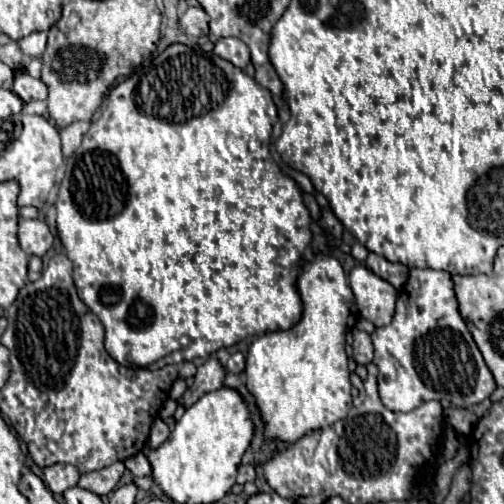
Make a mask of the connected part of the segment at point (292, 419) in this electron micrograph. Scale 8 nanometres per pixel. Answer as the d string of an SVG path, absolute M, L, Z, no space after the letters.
M316 255L314 261L306 263L298 277L298 291L304 303L304 315L300 323L288 331L264 333L248 349L246 355L246 387L256 399L256 405L264 423L264 437L294 443L308 431L324 429L344 419L352 407L352 383L346 357L346 331L350 331L358 319L354 307L354 295L346 281L342 265L330 255Z

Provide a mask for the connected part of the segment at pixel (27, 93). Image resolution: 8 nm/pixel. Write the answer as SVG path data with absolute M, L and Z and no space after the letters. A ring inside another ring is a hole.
M16 73L14 77L14 89L12 89L24 103L30 103L34 99L38 101L46 101L48 89L40 79L30 77L28 73Z

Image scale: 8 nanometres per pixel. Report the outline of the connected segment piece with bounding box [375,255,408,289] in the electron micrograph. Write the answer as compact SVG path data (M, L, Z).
M378 255L378 273L375 274L392 283L396 289L402 289L408 279L408 267L402 263L390 263Z

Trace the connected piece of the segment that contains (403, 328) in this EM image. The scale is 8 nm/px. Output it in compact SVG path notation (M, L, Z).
M410 269L410 279L400 291L396 313L390 325L378 327L372 335L374 365L378 367L380 399L390 411L412 411L430 399L448 399L456 407L472 407L492 395L496 381L486 367L480 349L476 347L464 319L458 313L458 301L454 295L454 283L448 271L434 269Z

